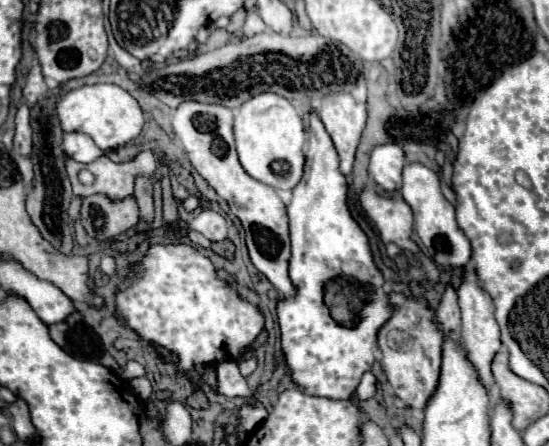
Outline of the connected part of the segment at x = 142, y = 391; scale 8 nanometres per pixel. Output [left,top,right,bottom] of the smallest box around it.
[131,376,151,400]

